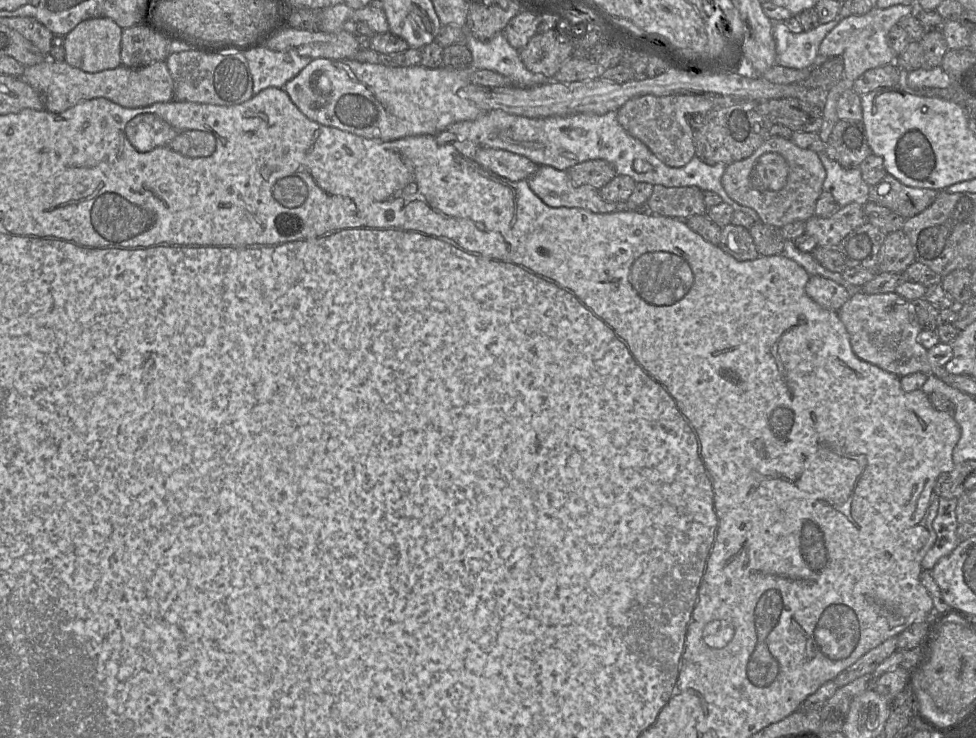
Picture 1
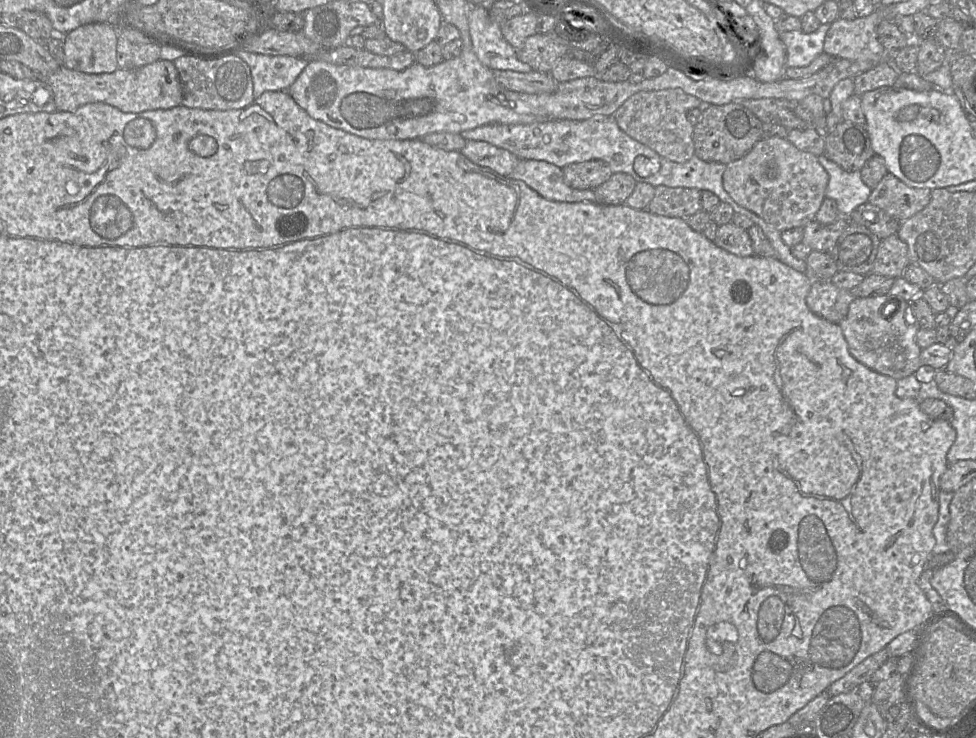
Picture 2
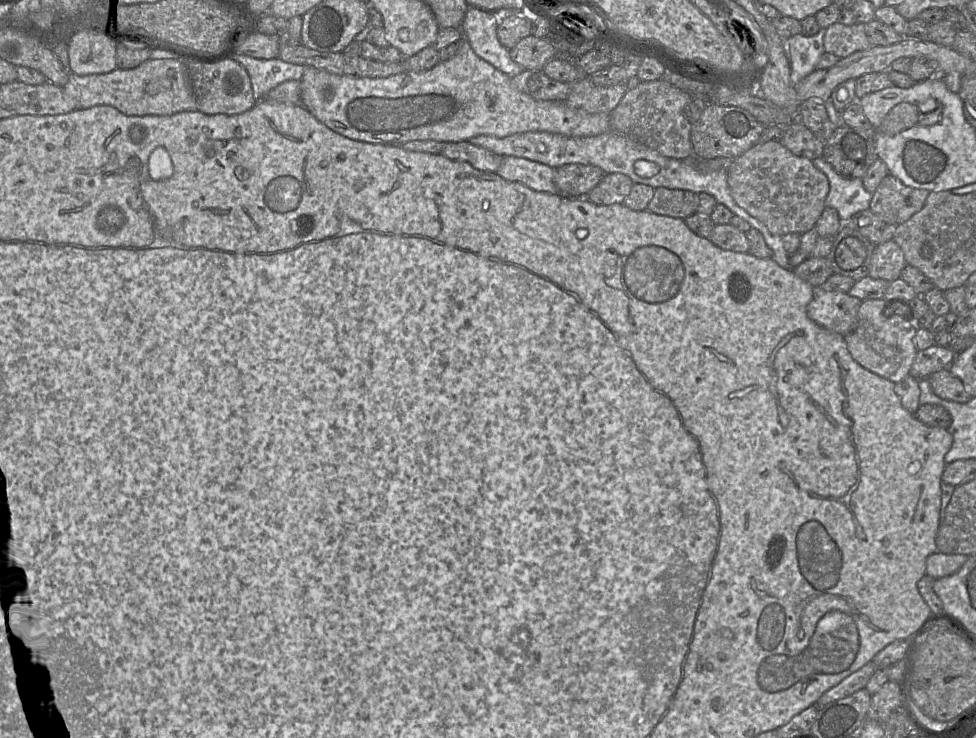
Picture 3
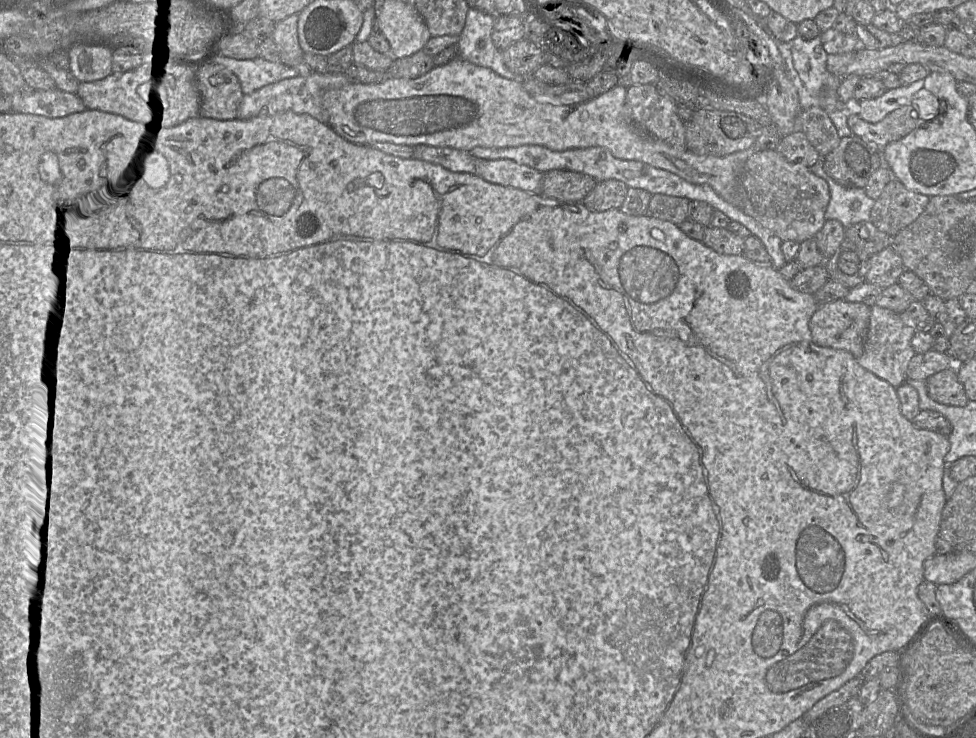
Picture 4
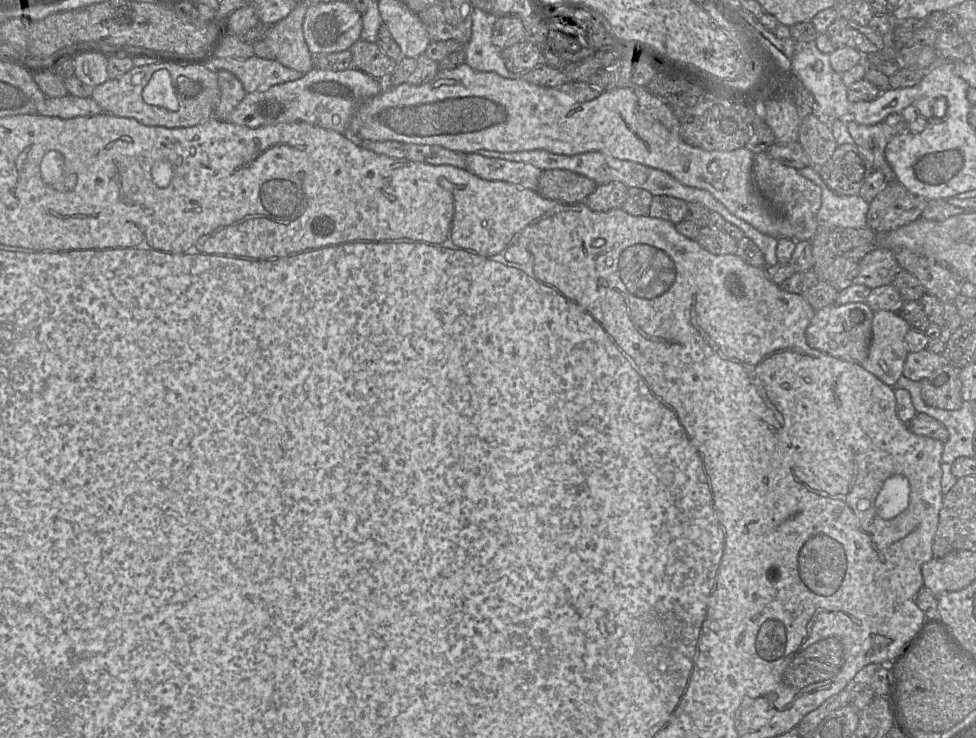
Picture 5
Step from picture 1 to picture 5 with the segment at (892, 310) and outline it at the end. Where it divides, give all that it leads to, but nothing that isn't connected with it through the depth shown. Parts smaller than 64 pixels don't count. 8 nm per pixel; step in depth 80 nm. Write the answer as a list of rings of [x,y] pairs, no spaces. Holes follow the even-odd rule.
[[[874,312],[868,357],[859,364],[893,388],[903,375],[909,354],[906,346],[909,330],[910,325],[897,312]]]

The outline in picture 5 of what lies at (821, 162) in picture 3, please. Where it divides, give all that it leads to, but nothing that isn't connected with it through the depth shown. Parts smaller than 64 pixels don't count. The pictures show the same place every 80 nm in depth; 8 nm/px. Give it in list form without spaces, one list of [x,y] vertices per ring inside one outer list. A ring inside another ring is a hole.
[[[811,167],[799,171],[821,188],[822,204],[817,213],[819,225],[842,229],[867,227],[870,202],[868,203],[860,195],[843,196],[834,193],[820,174]]]

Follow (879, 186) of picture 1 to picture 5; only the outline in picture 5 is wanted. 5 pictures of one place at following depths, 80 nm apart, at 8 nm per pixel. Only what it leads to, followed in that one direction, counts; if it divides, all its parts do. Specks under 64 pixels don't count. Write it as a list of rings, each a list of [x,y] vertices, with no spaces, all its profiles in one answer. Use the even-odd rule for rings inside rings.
[[[894,177],[870,202],[867,226],[875,232],[888,232],[919,219],[928,200],[911,193]]]

